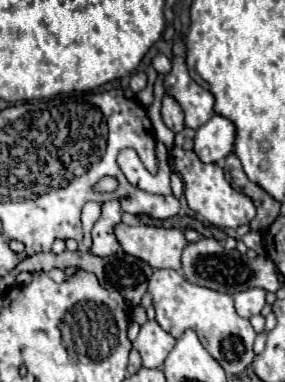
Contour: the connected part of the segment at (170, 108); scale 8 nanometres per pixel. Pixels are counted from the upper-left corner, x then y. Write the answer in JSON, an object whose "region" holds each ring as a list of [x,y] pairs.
{"region":[[[169,95],[163,97],[161,115],[163,115],[165,125],[167,125],[173,133],[179,133],[179,131],[185,127],[185,125],[183,125],[183,109],[181,109],[179,103],[177,103],[173,97],[169,97]]]}

